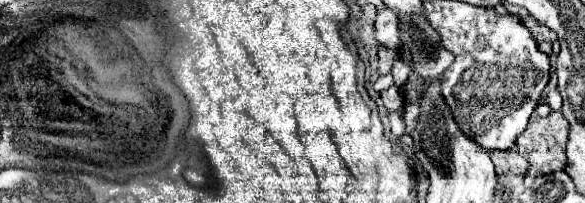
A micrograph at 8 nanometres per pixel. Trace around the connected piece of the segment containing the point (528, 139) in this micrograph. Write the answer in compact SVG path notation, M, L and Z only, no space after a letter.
M551 112L547 118L531 118L529 126L517 136L517 152L527 158L529 170L525 174L527 186L541 174L565 172L565 144L569 123L561 112Z

